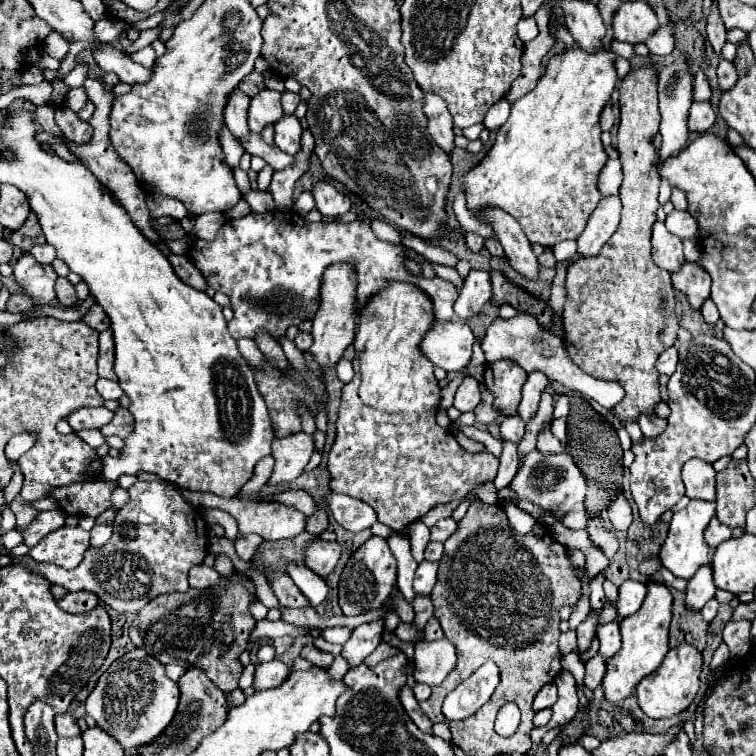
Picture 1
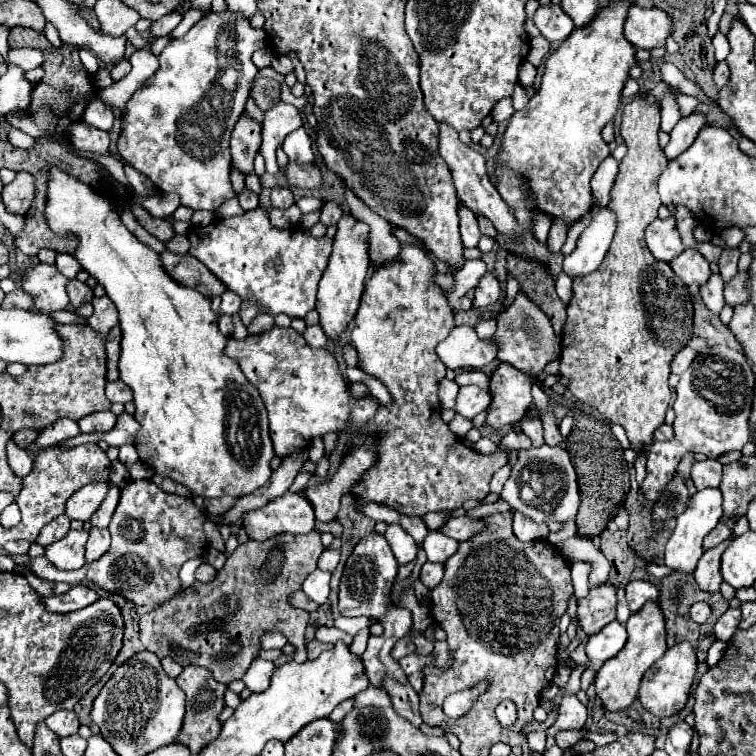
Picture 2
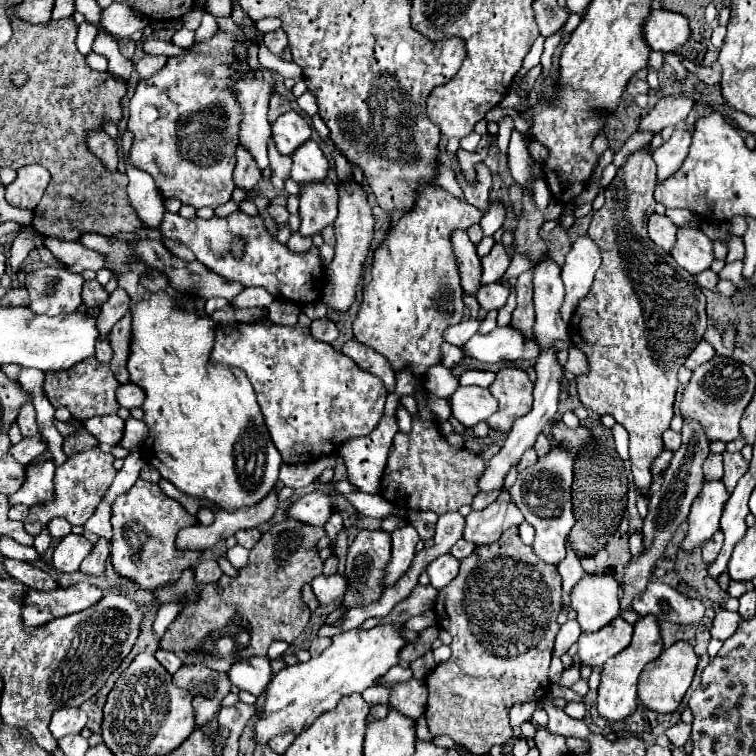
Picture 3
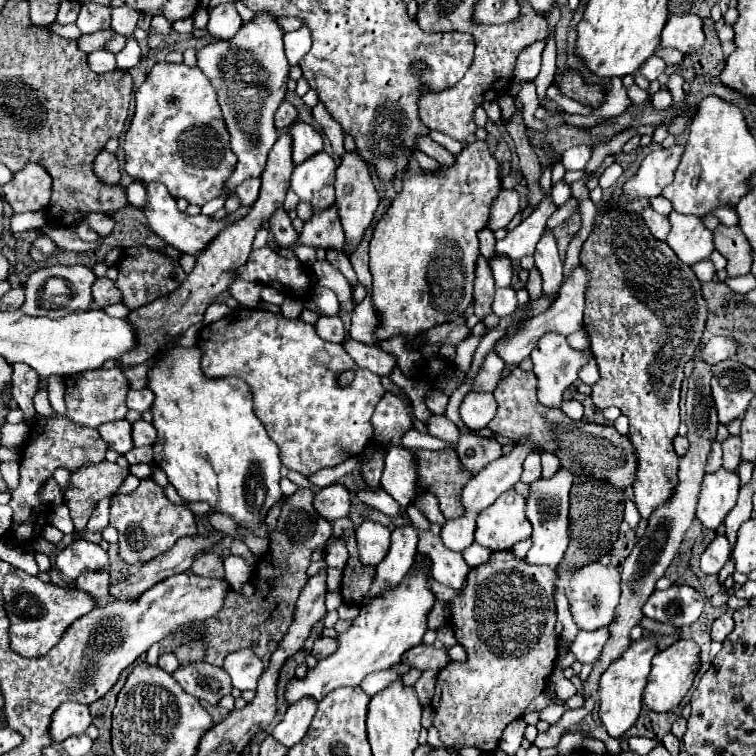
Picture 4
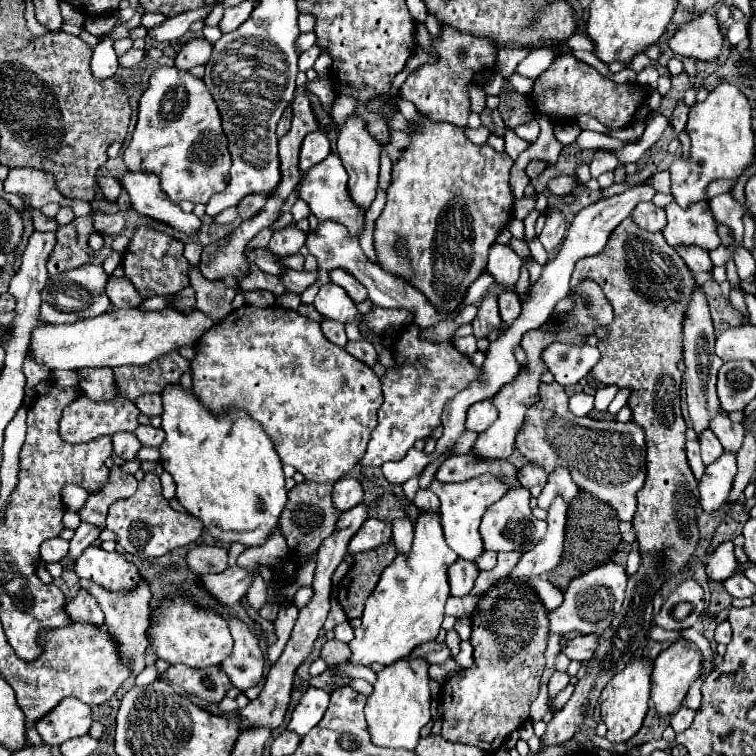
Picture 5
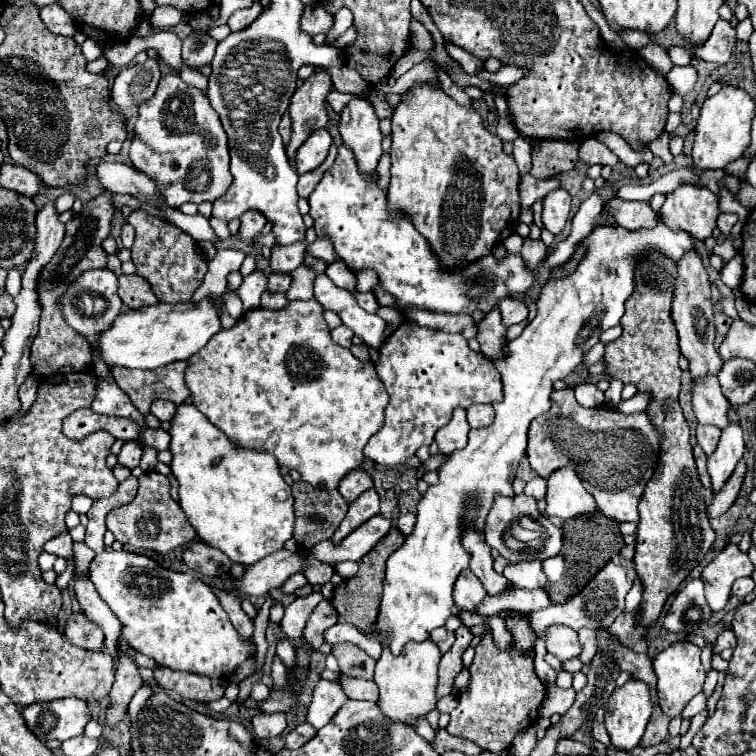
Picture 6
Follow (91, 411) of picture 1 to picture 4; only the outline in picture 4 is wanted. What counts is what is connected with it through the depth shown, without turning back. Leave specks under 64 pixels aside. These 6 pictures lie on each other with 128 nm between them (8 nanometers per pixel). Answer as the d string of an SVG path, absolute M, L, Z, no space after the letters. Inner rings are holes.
M118 420L118 422L102 424L102 428L98 432L104 438L104 442L108 444L108 448L116 450L120 456L124 456L128 450L134 448L132 424L128 420Z

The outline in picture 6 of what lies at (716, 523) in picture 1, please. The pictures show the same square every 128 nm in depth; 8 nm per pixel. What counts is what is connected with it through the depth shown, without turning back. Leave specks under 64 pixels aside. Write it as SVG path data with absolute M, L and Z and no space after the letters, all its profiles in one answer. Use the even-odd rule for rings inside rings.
M728 544L702 572L706 584L706 600L714 612L722 612L730 600L732 584L738 578L746 578L754 572L754 566L736 544Z

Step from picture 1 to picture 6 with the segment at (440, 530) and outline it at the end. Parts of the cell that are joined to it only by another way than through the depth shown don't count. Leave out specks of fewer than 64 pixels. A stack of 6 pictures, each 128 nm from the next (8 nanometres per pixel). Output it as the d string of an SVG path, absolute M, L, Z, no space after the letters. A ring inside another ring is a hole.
M520 494L520 496L496 496L494 506L488 514L488 532L486 532L486 544L490 548L496 548L502 556L506 556L510 560L510 550L504 546L504 540L498 538L498 534L508 532L510 524L516 522L522 516L530 516L532 520L540 520L542 514L536 508L536 500Z

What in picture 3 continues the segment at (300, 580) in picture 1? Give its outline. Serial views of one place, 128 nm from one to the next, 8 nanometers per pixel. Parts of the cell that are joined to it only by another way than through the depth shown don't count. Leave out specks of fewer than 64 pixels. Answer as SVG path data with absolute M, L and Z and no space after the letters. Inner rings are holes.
M340 574L318 576L316 580L312 580L312 590L322 606L332 604L332 602L340 602L346 592L346 580Z

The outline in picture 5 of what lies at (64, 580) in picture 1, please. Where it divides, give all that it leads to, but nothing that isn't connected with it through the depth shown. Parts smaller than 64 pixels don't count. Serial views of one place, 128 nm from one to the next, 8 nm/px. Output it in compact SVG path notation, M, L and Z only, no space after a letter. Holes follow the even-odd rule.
M146 474L138 482L138 490L132 498L118 500L116 504L112 504L112 508L108 510L106 528L116 532L118 544L126 552L140 558L158 558L172 552L174 548L192 544L200 536L204 526L192 514L172 510L168 500L162 496L160 478L156 474Z

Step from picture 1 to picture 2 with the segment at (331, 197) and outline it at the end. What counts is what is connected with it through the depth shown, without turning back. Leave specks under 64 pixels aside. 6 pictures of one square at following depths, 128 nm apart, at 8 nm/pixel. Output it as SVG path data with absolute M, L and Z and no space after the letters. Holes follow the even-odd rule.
M328 202L328 204L324 204L324 212L320 214L320 222L322 222L324 226L330 226L332 220L338 220L340 216L342 216L340 206L334 204L334 202Z

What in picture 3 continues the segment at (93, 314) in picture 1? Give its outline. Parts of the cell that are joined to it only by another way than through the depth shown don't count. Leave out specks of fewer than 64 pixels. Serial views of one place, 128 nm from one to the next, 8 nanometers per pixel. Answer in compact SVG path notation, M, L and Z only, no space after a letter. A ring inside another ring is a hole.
M114 290L110 294L110 298L100 306L100 320L98 320L98 328L100 332L104 332L104 336L108 336L108 332L112 330L112 326L130 310L132 300L128 296L126 290ZM100 340L100 344L98 344L96 348L98 348L98 350L96 350L96 358L98 358L102 364L110 364L110 360L112 360L112 348L110 348L110 342Z

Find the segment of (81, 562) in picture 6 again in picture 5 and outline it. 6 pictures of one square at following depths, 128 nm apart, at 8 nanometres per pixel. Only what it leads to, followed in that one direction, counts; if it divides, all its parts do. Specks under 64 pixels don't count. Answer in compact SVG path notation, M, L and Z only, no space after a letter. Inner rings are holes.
M80 578L80 588L84 588L86 592L90 592L98 600L102 612L106 614L108 634L116 642L120 662L130 668L130 676L138 676L146 668L146 648L148 648L146 628L148 628L148 616L150 616L148 602L152 598L148 582L144 582L140 586L140 590L136 590L136 592L132 592L128 596L112 596L112 592L104 592L104 588L100 588L100 586L92 584L90 580L84 580L84 578Z

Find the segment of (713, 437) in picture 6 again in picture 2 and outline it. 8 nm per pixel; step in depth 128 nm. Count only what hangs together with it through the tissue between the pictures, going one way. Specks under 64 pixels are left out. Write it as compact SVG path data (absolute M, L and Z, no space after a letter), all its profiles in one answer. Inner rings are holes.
M720 460L696 462L692 466L690 476L692 476L692 482L694 482L696 490L716 488L716 486L720 486L720 480L722 480L722 464L720 464Z

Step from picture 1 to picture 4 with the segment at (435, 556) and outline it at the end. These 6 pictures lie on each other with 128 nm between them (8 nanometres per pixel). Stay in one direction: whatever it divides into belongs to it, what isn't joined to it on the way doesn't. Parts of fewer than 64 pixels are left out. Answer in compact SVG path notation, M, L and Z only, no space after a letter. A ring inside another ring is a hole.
M474 542L468 548L468 552L462 552L462 556L464 556L464 560L468 562L470 568L476 568L476 566L482 566L484 562L488 562L490 556L492 556L492 552L488 548L484 548L484 546L480 546L480 544Z

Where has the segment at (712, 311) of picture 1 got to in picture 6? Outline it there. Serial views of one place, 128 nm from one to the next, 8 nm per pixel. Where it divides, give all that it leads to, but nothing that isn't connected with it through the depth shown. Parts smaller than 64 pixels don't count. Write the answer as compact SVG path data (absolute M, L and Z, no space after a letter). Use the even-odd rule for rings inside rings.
M658 216L658 224L654 228L642 228L642 230L624 230L624 228L608 228L608 226L600 226L594 228L582 242L580 248L584 250L578 266L574 268L574 272L564 274L562 278L554 280L550 278L544 288L542 294L538 298L538 314L532 322L528 322L528 326L524 328L524 332L508 342L508 358L500 358L492 360L496 370L502 376L502 384L504 384L504 400L494 406L496 418L490 426L480 428L480 430L470 430L468 436L468 446L462 450L456 450L454 454L446 456L442 466L438 468L438 484L430 486L424 496L418 502L418 520L416 526L412 530L410 536L406 536L404 544L390 554L388 562L386 562L386 584L384 584L384 596L380 602L380 616L376 622L374 632L380 634L380 640L388 640L390 642L390 650L392 654L400 654L402 646L408 640L416 640L422 642L430 636L430 632L434 628L444 626L446 618L452 616L456 610L454 600L452 600L452 586L458 580L460 572L464 572L470 566L470 558L472 554L462 546L462 536L464 536L464 522L470 520L470 514L474 514L474 528L480 534L480 540L484 542L484 528L486 528L486 516L488 510L492 508L494 502L494 494L514 494L512 490L512 478L514 472L522 460L522 456L526 454L526 434L528 434L528 426L530 422L548 412L550 408L550 392L554 390L554 382L566 378L568 374L574 372L574 368L584 360L584 354L588 354L588 350L600 342L600 334L606 332L608 328L616 326L624 314L624 302L628 300L628 296L632 296L634 288L636 288L636 264L640 260L642 254L646 252L656 252L662 254L668 260L680 260L680 256L692 248L694 242L690 238L688 232L682 230L672 230L662 216Z

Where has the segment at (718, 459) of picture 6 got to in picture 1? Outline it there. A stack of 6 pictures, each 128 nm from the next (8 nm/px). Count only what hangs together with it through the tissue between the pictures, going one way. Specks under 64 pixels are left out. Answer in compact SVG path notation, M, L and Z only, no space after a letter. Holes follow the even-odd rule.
M690 500L686 510L680 510L680 512L674 514L674 518L670 522L668 538L664 540L662 550L660 550L662 566L666 566L674 576L690 580L702 564L712 560L710 548L708 548L708 544L704 542L704 536L702 536L704 528L712 520L712 516L716 516L716 502L710 502L710 500Z

